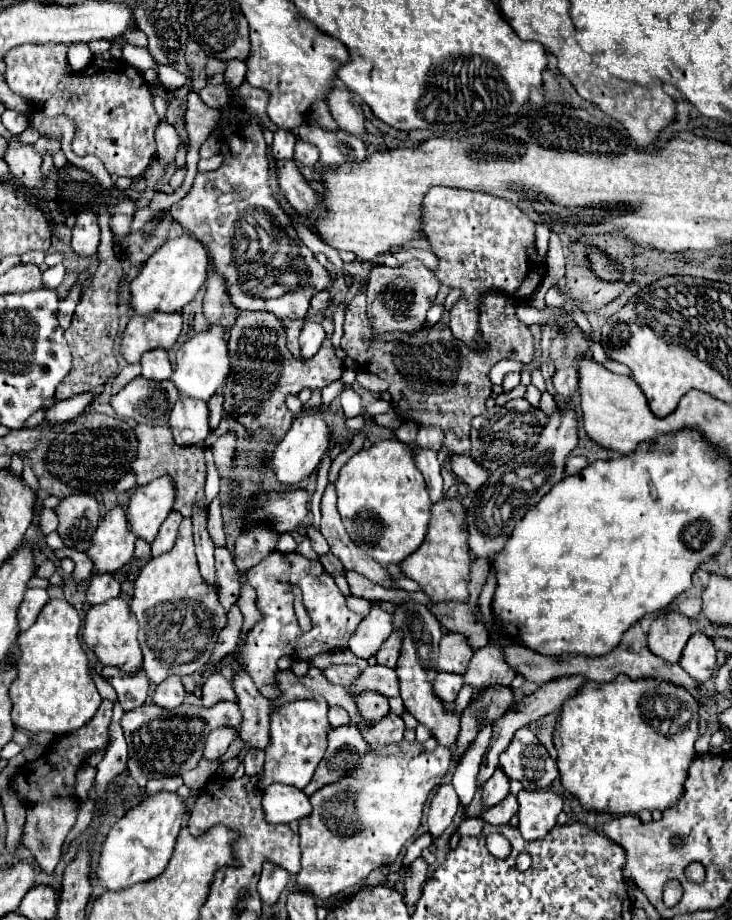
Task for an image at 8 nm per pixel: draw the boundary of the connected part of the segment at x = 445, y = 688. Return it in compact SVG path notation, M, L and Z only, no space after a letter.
M437 674L433 680L433 694L443 704L453 704L463 686L463 676L459 674Z

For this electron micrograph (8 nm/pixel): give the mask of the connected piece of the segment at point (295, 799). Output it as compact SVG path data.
M271 784L263 790L261 808L269 824L289 824L305 818L311 812L309 796L305 796L303 790L283 784Z

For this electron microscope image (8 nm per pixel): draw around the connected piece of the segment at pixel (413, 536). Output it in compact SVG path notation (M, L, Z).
M389 438L367 450L359 450L339 470L335 492L337 510L347 534L381 566L399 564L421 546L433 504L427 498L423 476L419 474L413 450L407 448L407 444Z

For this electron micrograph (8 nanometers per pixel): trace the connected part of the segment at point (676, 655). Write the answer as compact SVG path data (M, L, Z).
M665 612L651 622L649 650L667 662L679 662L687 640L693 636L693 620L681 612Z

